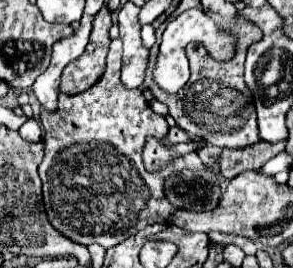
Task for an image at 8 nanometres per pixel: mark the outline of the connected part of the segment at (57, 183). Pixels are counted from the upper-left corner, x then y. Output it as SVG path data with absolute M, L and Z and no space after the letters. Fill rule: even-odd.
M121 39L111 41L109 55L107 55L107 69L103 77L85 93L79 95L63 95L59 93L57 109L47 111L41 107L39 121L45 131L45 157L39 165L39 177L43 181L43 205L47 219L51 219L51 225L59 229L67 239L79 243L79 245L91 245L97 243L105 249L119 245L127 237L133 237L139 229L145 229L153 223L171 223L171 215L177 213L175 205L171 205L163 193L163 181L171 177L171 173L183 171L183 169L201 169L203 163L195 153L179 157L171 167L149 173L143 167L141 161L141 149L147 135L153 135L157 139L163 139L169 131L165 117L151 111L149 103L145 101L143 93L139 89L125 89L121 85Z

